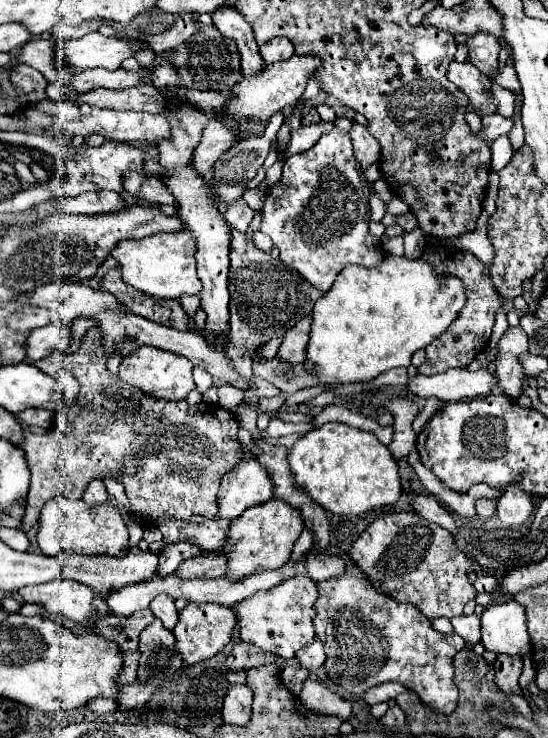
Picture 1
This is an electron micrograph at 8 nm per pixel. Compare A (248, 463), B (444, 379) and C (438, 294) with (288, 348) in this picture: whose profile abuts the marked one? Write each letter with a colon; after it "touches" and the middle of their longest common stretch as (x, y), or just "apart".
A: apart
B: apart
C: touches (308, 338)

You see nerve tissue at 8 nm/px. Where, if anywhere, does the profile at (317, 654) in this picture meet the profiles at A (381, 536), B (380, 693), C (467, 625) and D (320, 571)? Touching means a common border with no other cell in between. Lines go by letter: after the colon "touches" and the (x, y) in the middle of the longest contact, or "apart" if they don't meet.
A: apart
B: apart
C: apart
D: apart

